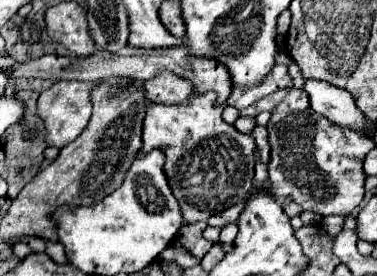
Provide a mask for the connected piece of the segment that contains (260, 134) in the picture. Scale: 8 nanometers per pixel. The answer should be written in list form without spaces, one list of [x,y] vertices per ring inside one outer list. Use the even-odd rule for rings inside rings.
[[[257,126],[253,132],[253,138],[255,138],[255,142],[257,142],[257,148],[259,148],[259,160],[263,162],[263,164],[267,164],[269,162],[269,142],[267,142],[267,128],[263,128],[263,126]]]

